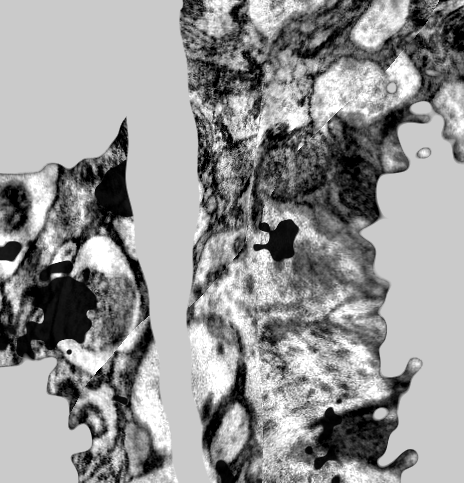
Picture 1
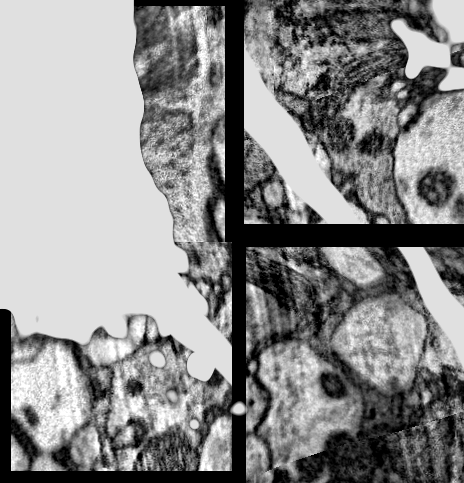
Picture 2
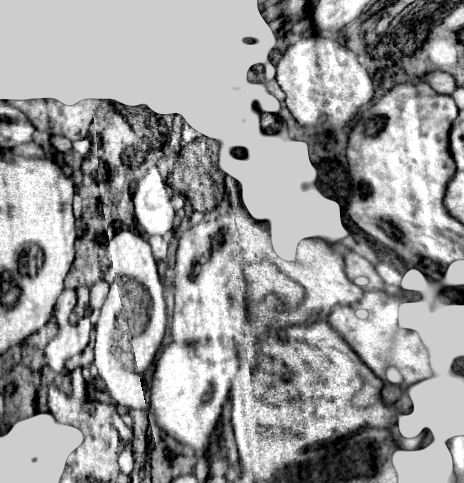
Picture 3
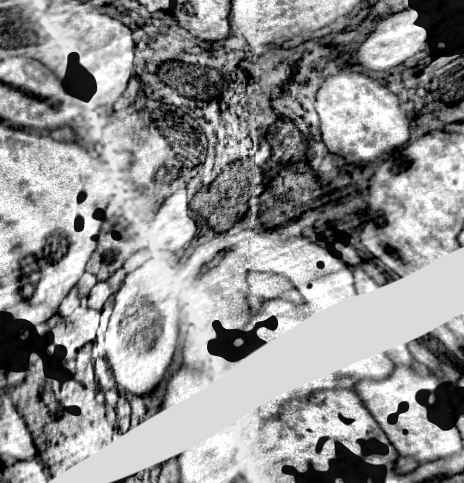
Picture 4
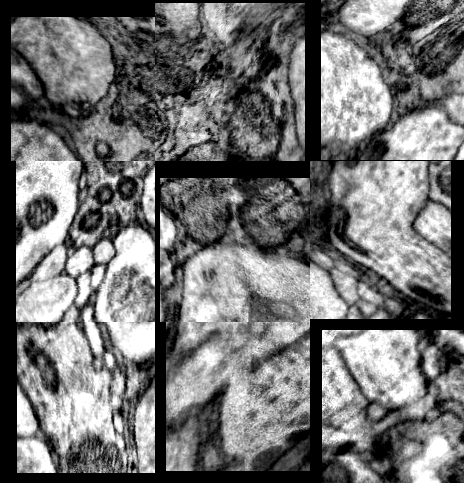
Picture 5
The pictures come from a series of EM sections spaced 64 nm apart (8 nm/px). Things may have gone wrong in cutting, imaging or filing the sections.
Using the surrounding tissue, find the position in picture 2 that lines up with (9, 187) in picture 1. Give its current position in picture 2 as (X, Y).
(437, 168)

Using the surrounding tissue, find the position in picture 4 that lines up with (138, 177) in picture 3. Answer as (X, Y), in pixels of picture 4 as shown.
(164, 198)

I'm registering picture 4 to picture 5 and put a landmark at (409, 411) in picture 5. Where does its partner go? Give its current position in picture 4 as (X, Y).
(446, 464)

